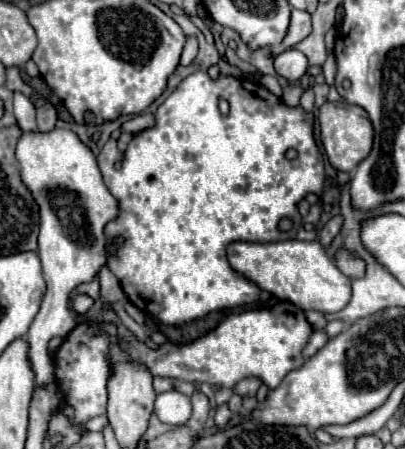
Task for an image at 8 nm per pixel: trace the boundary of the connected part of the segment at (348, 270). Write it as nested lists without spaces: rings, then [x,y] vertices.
[[[339,251],[337,253],[337,267],[341,273],[345,273],[347,277],[361,277],[365,273],[365,263],[351,257],[347,251]]]

